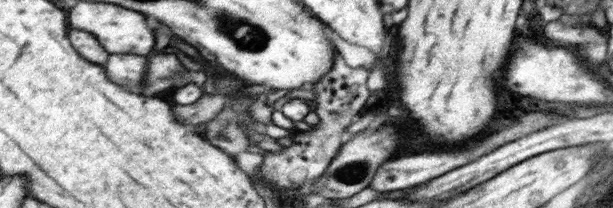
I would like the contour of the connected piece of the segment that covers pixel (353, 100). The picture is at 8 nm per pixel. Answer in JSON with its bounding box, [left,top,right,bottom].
[259,51,369,188]

